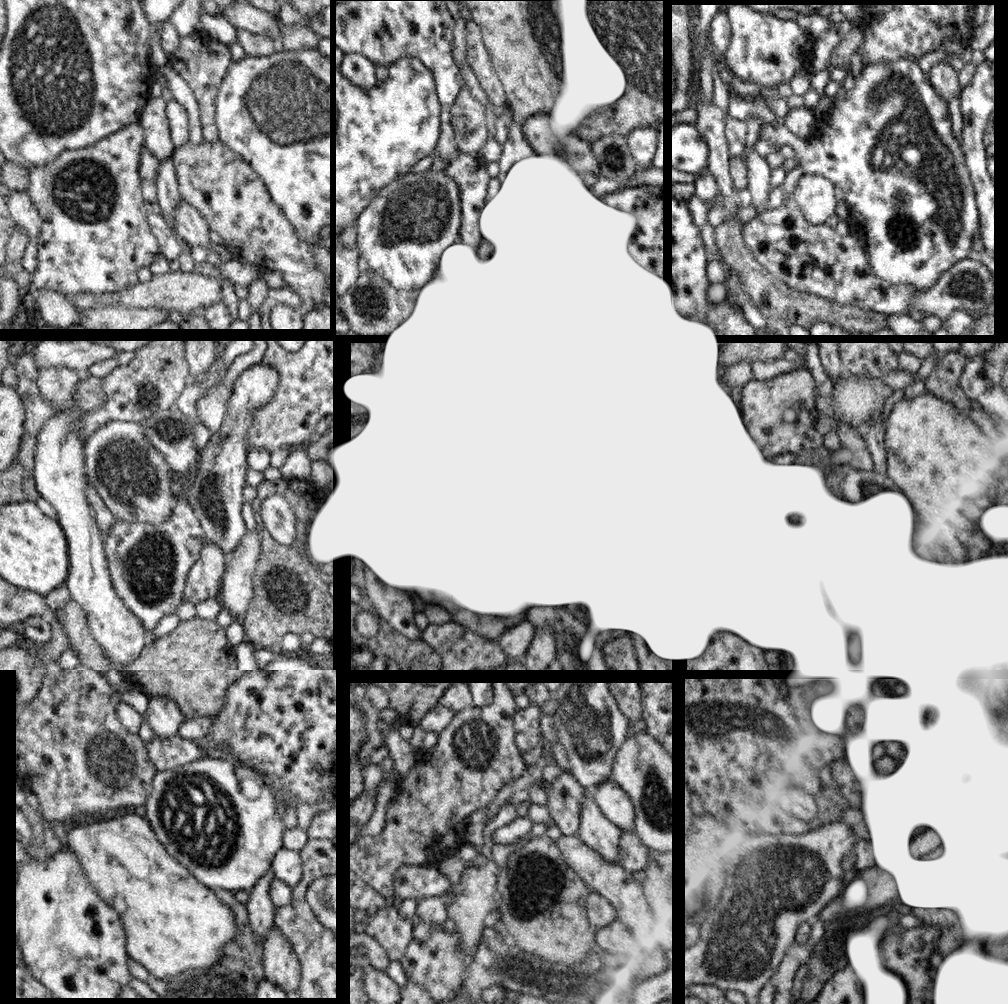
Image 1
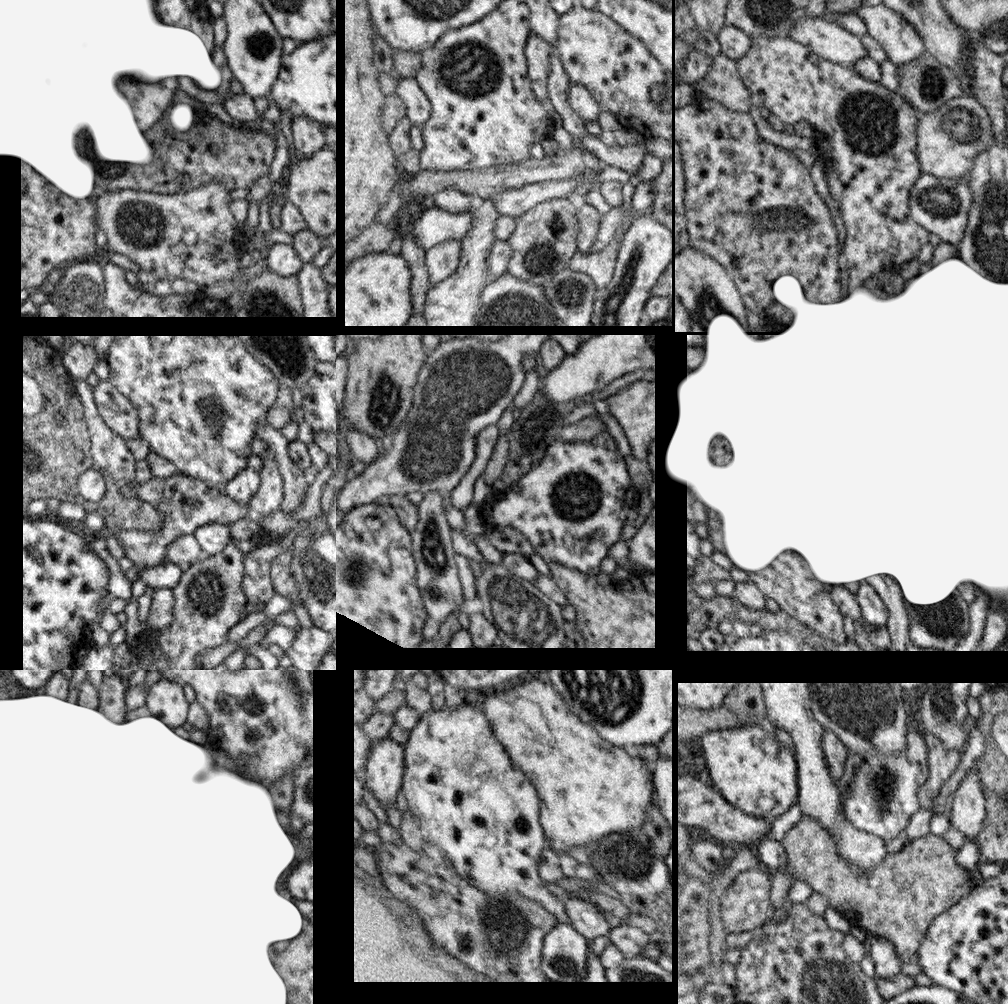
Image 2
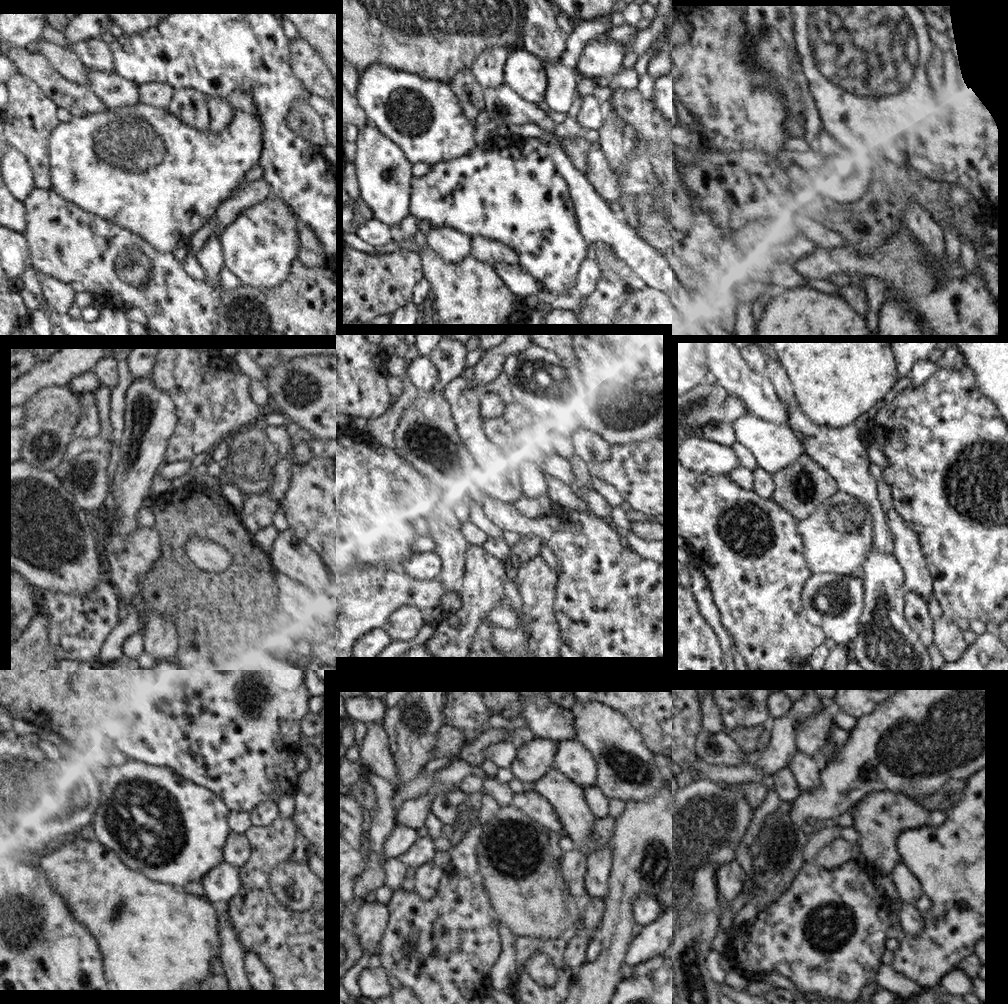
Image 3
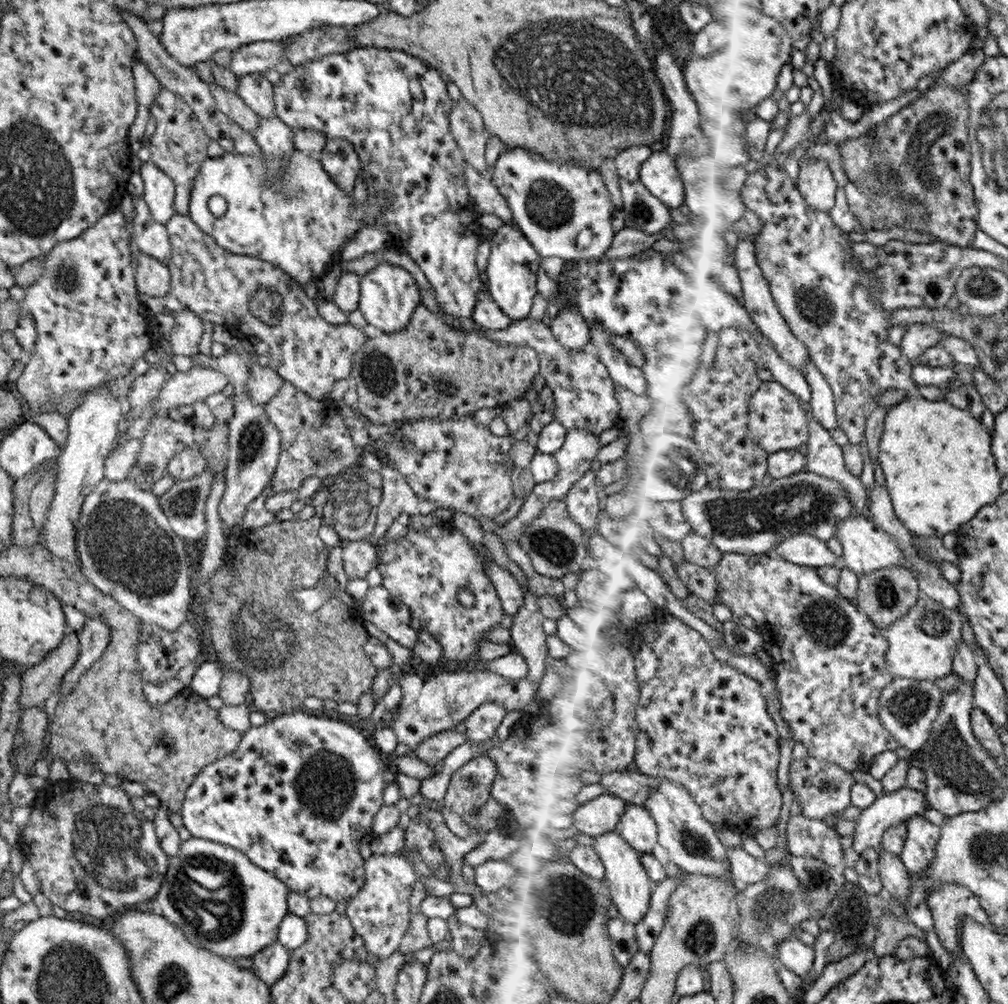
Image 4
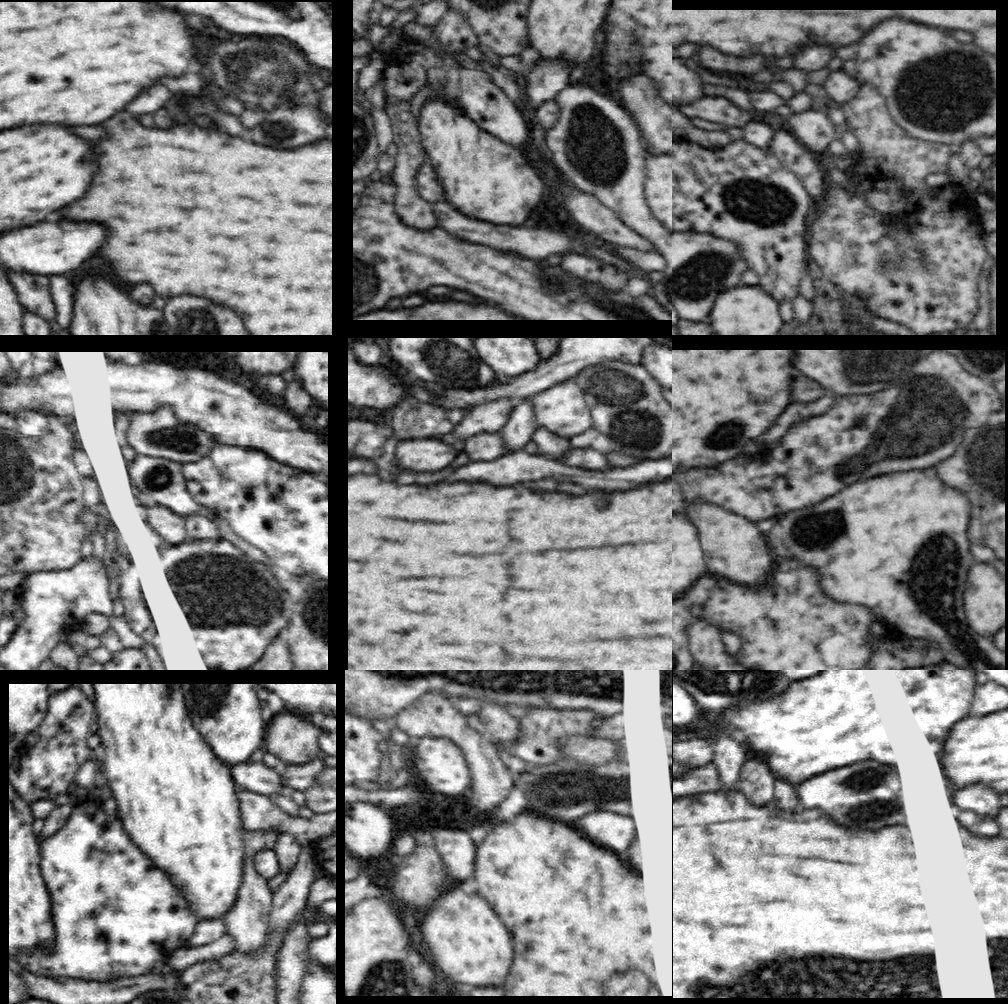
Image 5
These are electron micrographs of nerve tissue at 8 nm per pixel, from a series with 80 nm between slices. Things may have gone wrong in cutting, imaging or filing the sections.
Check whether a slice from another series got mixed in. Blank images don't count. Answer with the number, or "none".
5

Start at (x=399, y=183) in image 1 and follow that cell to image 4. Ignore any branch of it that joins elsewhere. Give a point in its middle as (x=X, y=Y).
(x=388, y=298)

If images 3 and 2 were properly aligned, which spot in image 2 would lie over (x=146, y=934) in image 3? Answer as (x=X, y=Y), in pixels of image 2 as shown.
(x=589, y=786)

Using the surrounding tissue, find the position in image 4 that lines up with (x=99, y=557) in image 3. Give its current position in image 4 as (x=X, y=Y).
(x=189, y=587)

